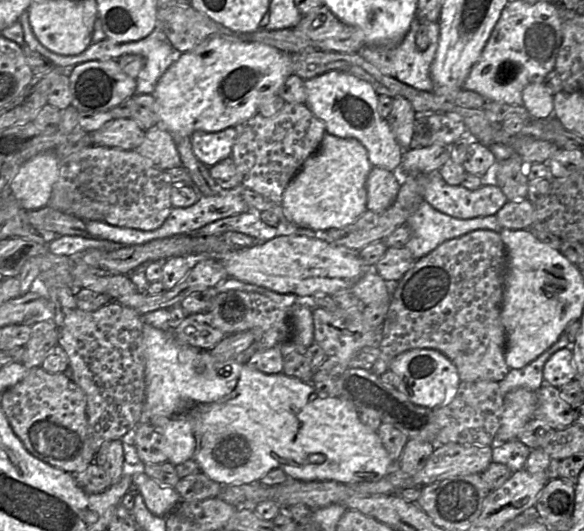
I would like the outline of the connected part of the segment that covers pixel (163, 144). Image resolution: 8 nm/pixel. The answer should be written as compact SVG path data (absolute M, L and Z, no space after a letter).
M161 125L146 130L143 142L135 151L162 171L181 166L175 138Z

